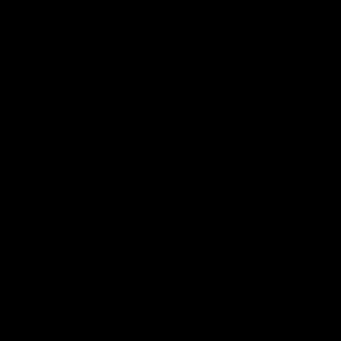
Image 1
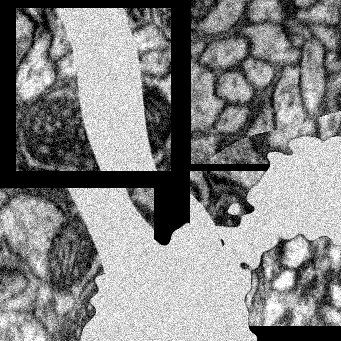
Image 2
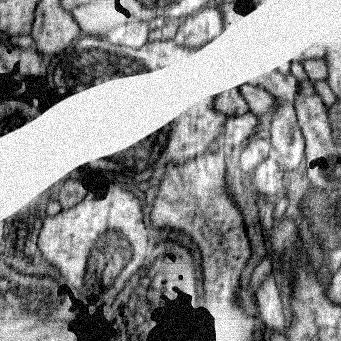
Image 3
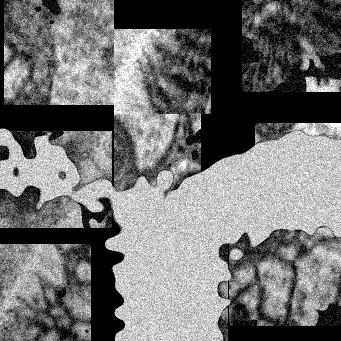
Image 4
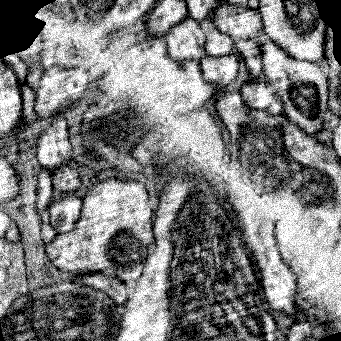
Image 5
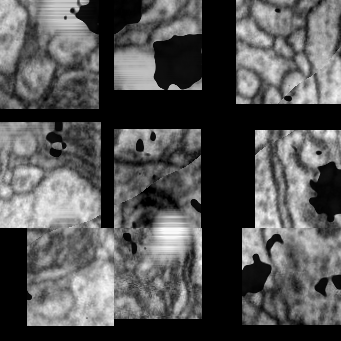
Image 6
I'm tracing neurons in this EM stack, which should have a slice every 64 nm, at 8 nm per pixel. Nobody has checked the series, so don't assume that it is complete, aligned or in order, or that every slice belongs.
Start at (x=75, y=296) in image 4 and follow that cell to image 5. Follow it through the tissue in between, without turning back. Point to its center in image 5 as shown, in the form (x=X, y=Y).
(x=242, y=23)

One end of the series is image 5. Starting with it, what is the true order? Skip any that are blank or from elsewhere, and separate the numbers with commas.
5, 6, 3, 2, 4

